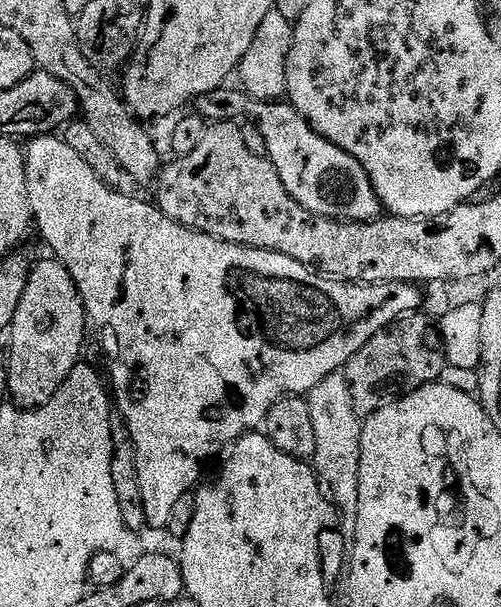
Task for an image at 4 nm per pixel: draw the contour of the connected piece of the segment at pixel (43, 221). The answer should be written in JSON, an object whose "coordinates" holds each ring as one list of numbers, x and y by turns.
{"coordinates":[[43,135,29,138,24,149,26,155,26,178,28,179,28,199,30,210,34,216,33,224,36,233,50,244,55,258,61,261,63,267,72,275,78,288,82,305,86,308,89,324,98,332,98,341,102,344,102,353,110,364,108,381,112,386,112,397,116,402,116,409,120,412,120,420,126,424,130,438,136,451,136,471,140,475,140,495,144,495,144,515,146,524,152,530,166,529,168,519,172,516,174,504,184,495,191,492,203,480,202,464,209,457,239,441,246,433,261,430,266,423,268,411,281,397,291,395,308,395,320,379,328,375,345,370,348,359,376,335,388,323,400,319,405,313,416,313,423,308,423,290,417,284,408,281,376,281,373,283,359,283,343,281,329,275,315,271,309,265,301,265,296,259,288,255,273,253,267,249,253,249,247,245,237,245,216,239,207,233,184,227,168,215,160,212,157,204,141,201,138,197,129,197,120,193,117,188,105,185,84,161,58,135]]}

